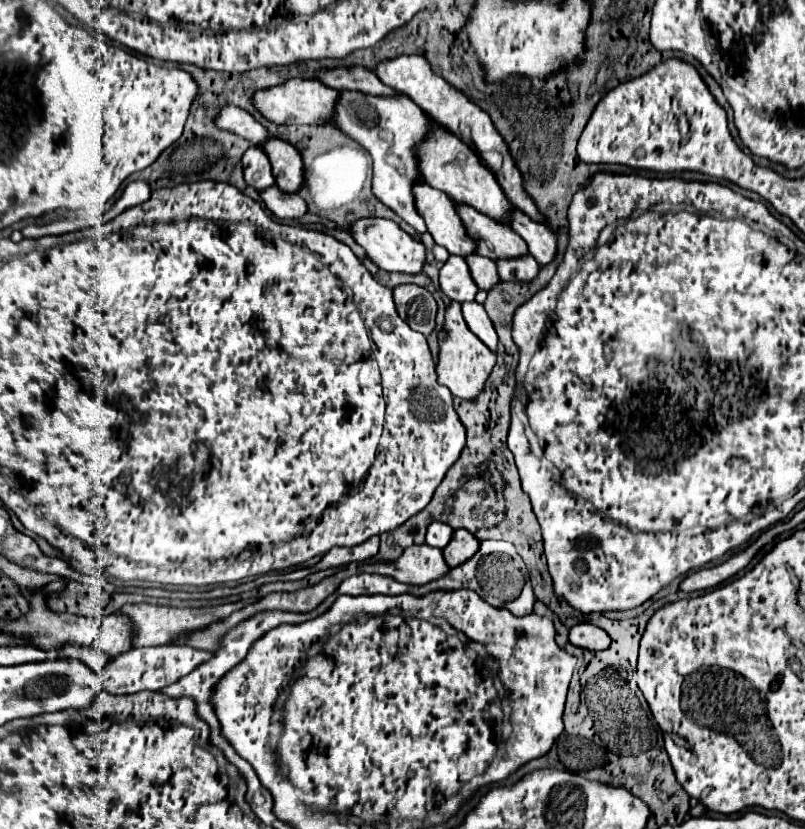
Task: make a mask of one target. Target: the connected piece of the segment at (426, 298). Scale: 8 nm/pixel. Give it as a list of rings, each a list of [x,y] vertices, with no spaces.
[[[396,285],[394,303],[402,321],[406,321],[414,331],[430,335],[436,327],[436,301],[434,297],[418,285]]]

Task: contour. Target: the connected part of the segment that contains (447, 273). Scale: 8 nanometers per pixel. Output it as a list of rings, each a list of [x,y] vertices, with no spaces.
[[[450,255],[444,267],[440,269],[440,289],[454,301],[472,301],[476,295],[476,283],[472,281],[470,269],[464,257]]]

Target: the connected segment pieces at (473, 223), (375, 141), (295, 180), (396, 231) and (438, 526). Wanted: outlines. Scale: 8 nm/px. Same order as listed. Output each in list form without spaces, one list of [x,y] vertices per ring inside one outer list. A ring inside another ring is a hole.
[[[456,205],[456,211],[468,227],[468,235],[476,241],[476,253],[490,259],[510,259],[528,253],[524,239],[510,227],[500,225],[500,221],[482,217],[482,213],[476,213],[476,209],[468,209],[468,205]],[[478,235],[484,237],[484,241],[480,241]]]
[[[346,89],[340,91],[338,101],[334,105],[332,125],[352,141],[360,143],[372,155],[374,159],[372,193],[422,235],[426,231],[426,225],[416,211],[414,197],[410,191],[414,179],[420,177],[412,151],[414,145],[428,135],[428,117],[422,113],[422,109],[406,95],[368,97],[364,93]]]
[[[270,137],[268,145],[260,145],[270,163],[272,163],[272,173],[276,179],[276,185],[286,191],[286,193],[296,193],[302,185],[302,159],[296,147],[292,147],[288,141]]]
[[[358,219],[352,225],[348,225],[348,233],[354,237],[354,241],[366,251],[366,257],[384,271],[402,271],[402,273],[420,273],[426,249],[420,241],[410,237],[406,231],[402,231],[394,221],[390,219]]]
[[[434,521],[432,525],[428,525],[428,531],[426,531],[426,543],[432,545],[432,547],[442,549],[444,545],[448,545],[452,531],[454,531],[454,529],[452,529],[450,525],[444,525],[444,523],[440,523],[440,521]]]

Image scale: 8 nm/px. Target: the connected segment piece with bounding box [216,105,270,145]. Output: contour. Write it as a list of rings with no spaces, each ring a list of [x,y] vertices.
[[[234,105],[222,107],[220,115],[216,115],[216,127],[236,133],[236,135],[248,139],[252,145],[260,145],[270,137],[270,133],[248,111],[234,107]]]

